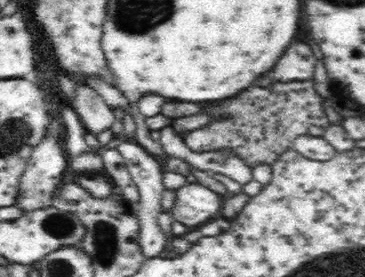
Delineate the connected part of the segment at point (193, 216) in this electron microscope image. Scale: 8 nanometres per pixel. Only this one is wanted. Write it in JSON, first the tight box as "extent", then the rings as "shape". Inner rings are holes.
{"extent":[173,183,225,229],"shape":[[[186,183],[177,190],[173,218],[188,229],[219,218],[225,197],[196,183]]]}

